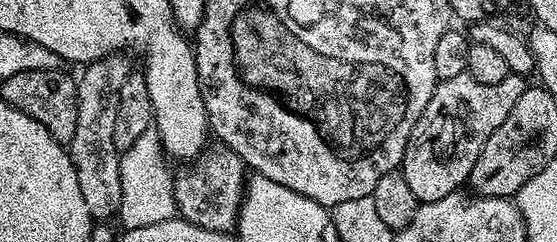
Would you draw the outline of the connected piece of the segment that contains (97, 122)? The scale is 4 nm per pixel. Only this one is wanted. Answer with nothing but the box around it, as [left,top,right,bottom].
[67,53,134,221]

